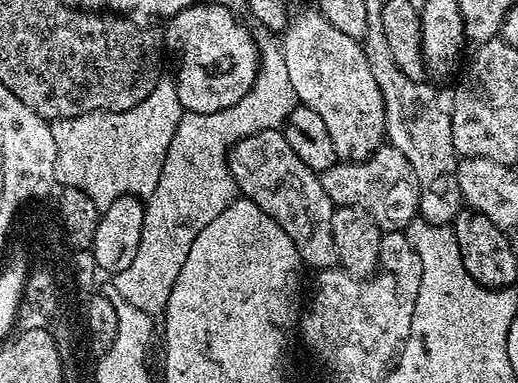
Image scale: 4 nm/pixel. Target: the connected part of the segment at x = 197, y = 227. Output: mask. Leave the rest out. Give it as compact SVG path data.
M279 46L264 47L260 69L246 97L230 109L205 115L185 114L174 133L174 141L166 153L162 173L154 193L144 203L142 241L130 269L122 269L114 277L114 291L150 316L163 314L182 265L194 245L194 237L231 205L237 198L238 186L229 166L234 144L266 129L280 129L288 122L288 114L297 106L296 91L286 71L284 52Z

